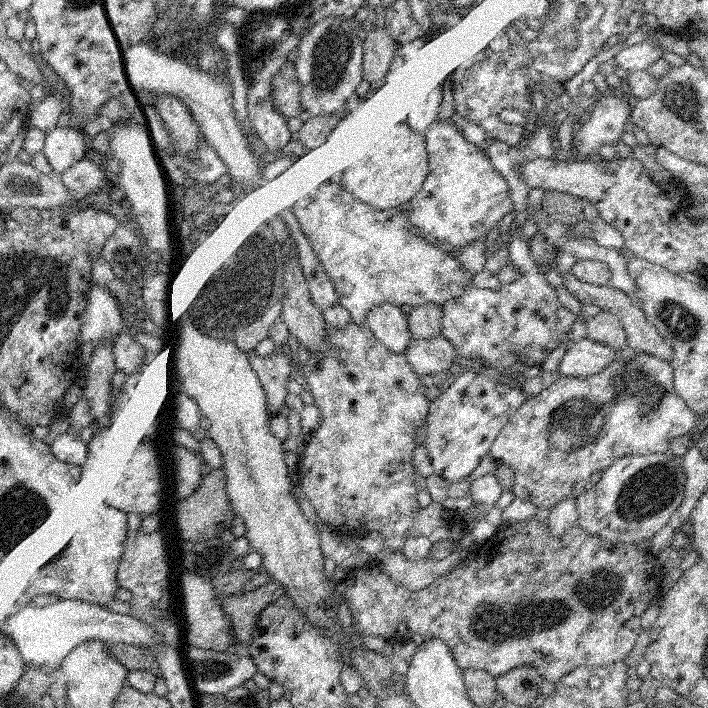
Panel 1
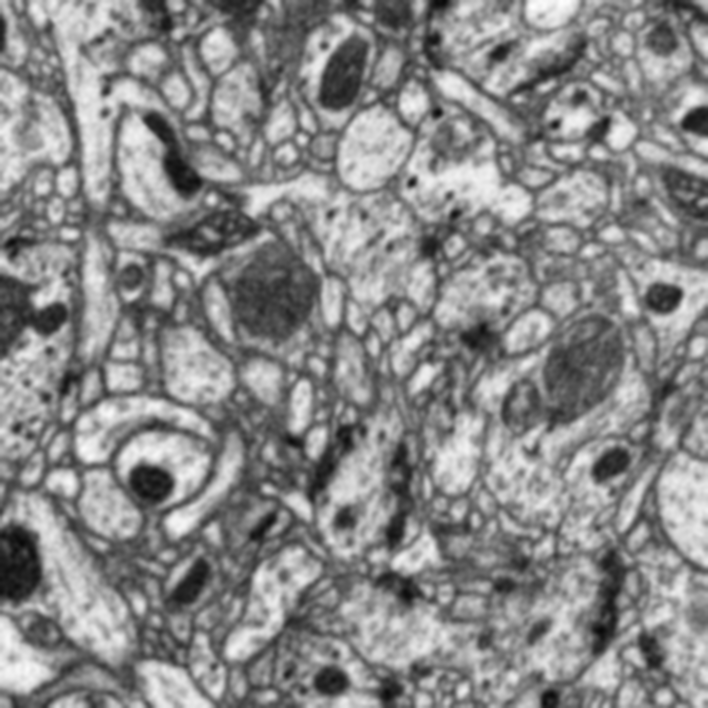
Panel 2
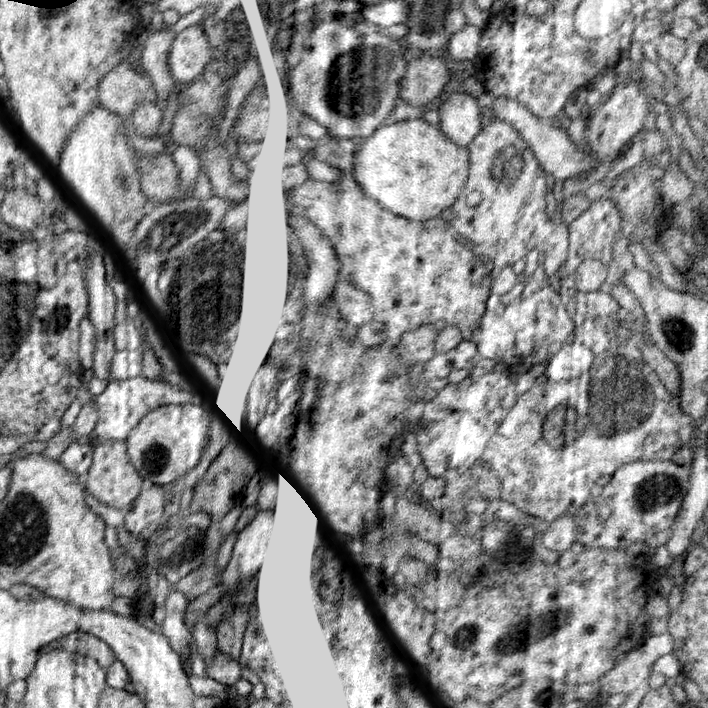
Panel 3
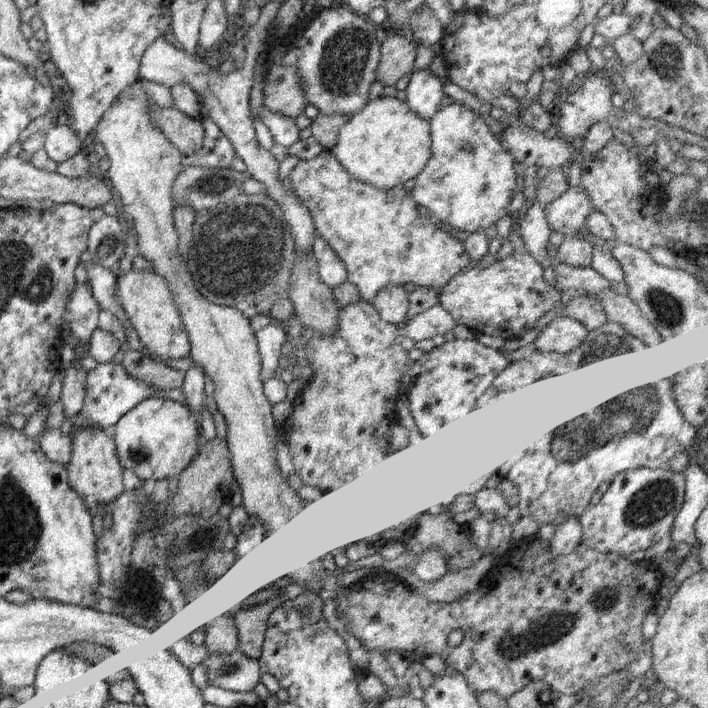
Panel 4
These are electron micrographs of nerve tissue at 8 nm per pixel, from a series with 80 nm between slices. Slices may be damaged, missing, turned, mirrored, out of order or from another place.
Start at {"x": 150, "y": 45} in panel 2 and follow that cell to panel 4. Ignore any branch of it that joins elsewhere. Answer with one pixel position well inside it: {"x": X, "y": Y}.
{"x": 226, "y": 96}

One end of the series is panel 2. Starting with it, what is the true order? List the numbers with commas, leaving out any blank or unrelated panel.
2, 3, 4, 1

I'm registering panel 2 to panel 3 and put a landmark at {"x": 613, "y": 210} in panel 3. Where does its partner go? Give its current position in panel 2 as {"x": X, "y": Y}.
{"x": 587, "y": 183}

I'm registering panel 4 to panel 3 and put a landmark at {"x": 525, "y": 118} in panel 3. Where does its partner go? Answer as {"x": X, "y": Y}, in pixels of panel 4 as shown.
{"x": 486, "y": 105}

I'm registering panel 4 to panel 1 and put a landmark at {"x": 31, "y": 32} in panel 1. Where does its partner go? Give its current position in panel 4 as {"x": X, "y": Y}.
{"x": 42, "y": 30}

